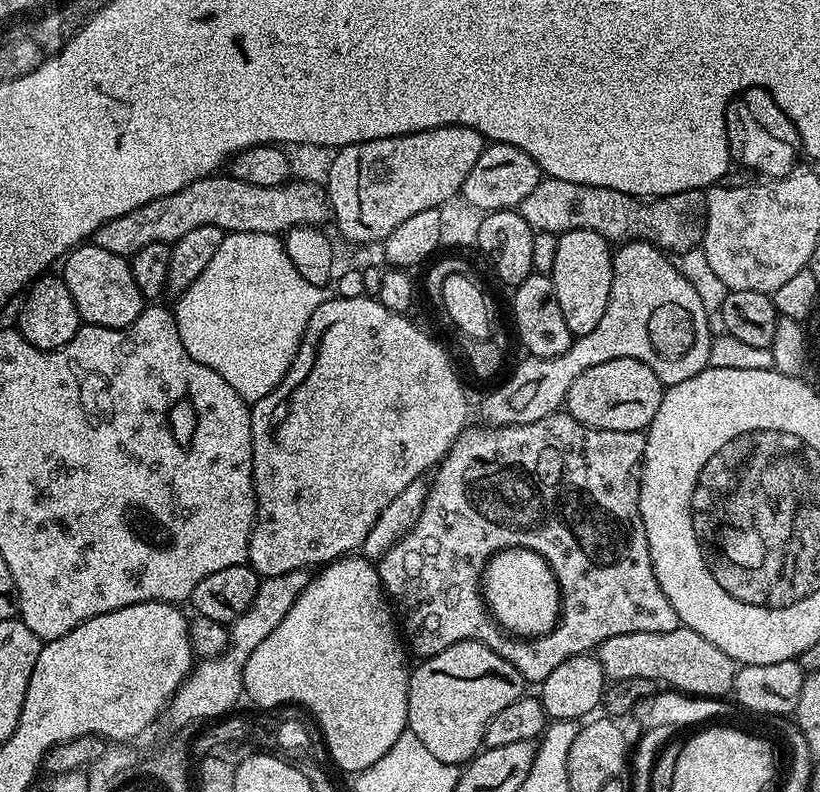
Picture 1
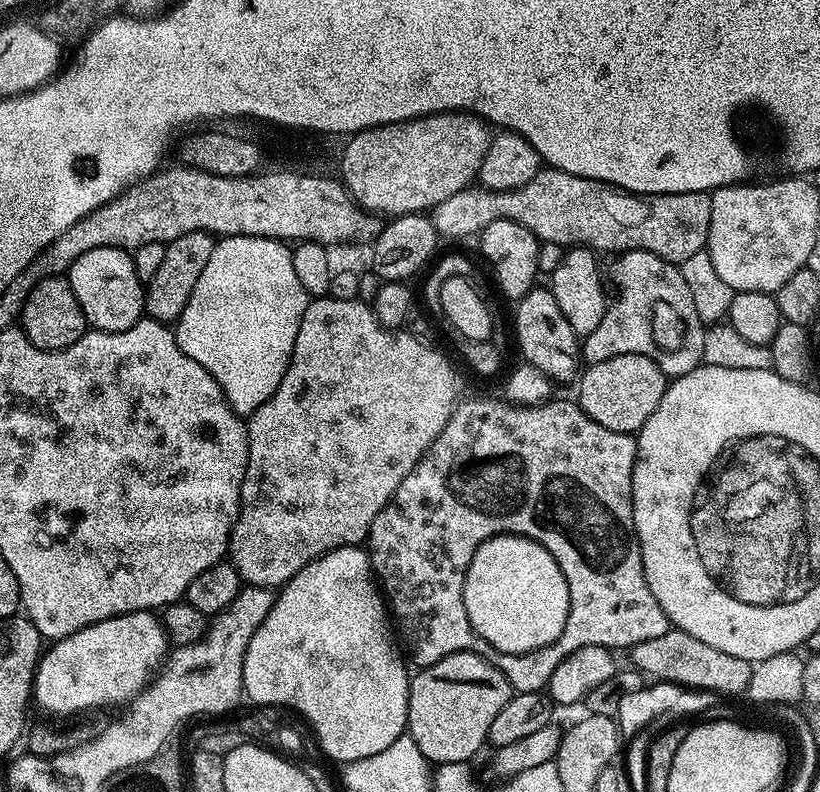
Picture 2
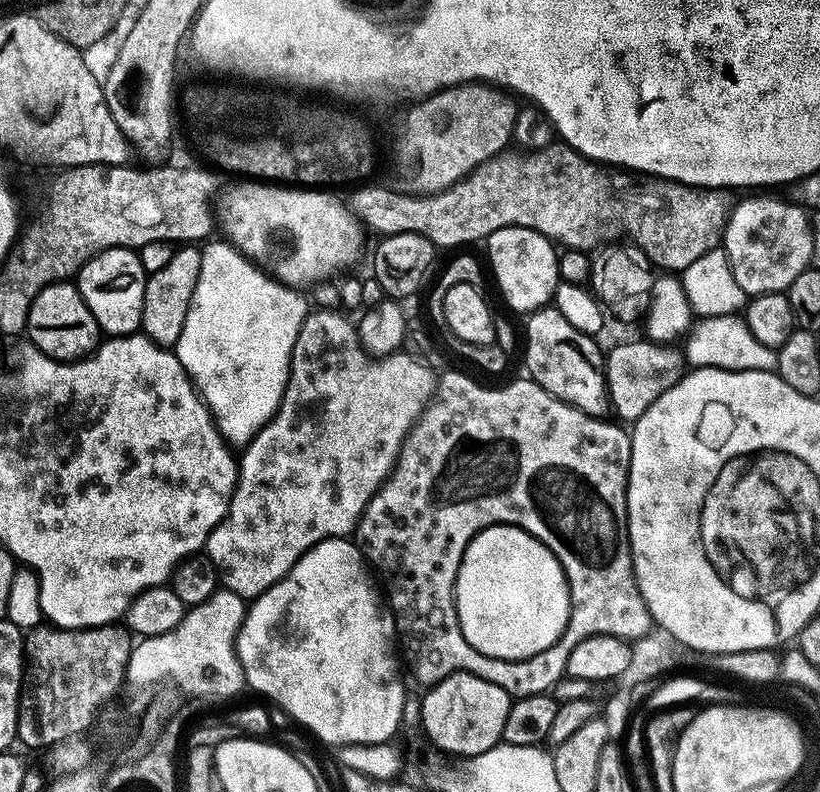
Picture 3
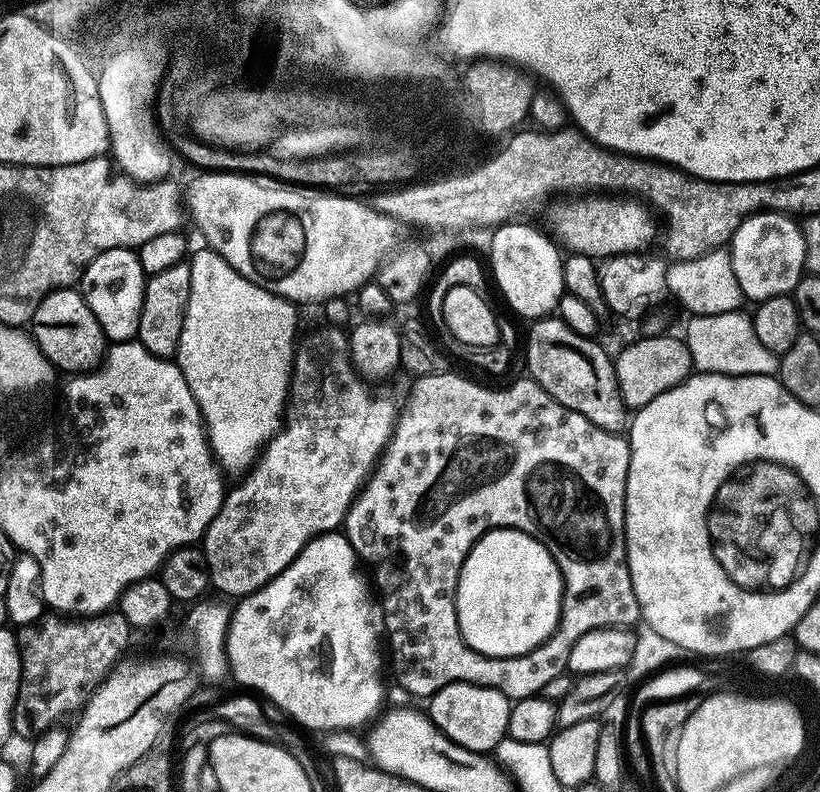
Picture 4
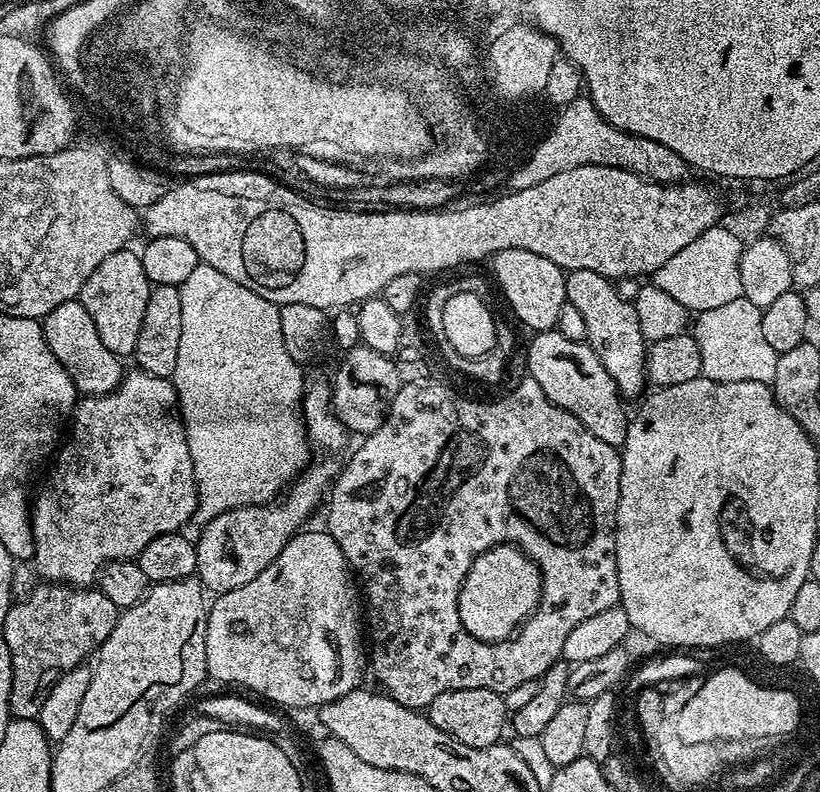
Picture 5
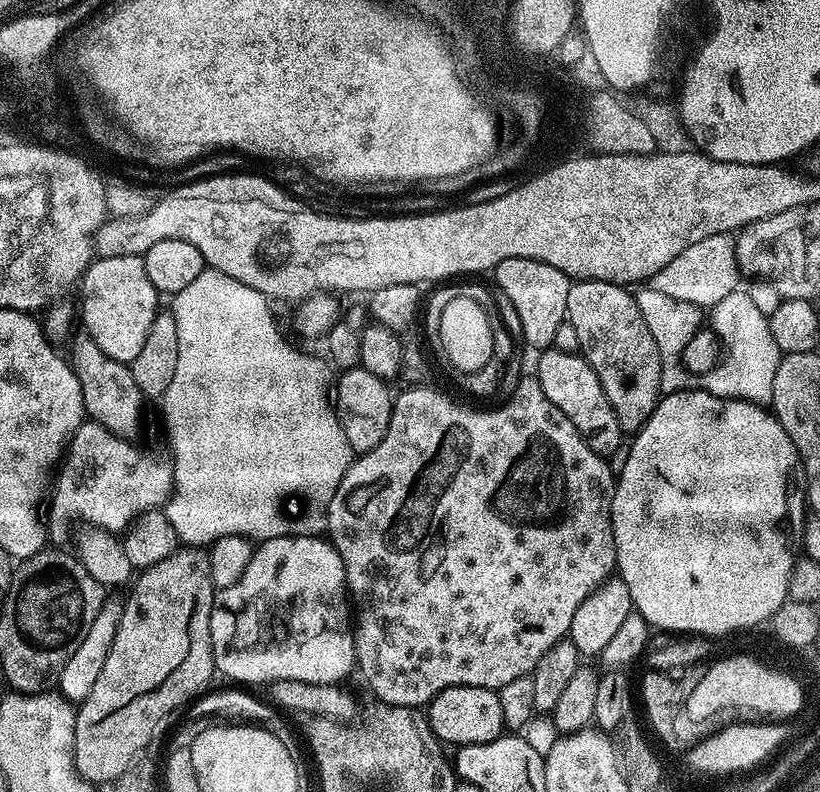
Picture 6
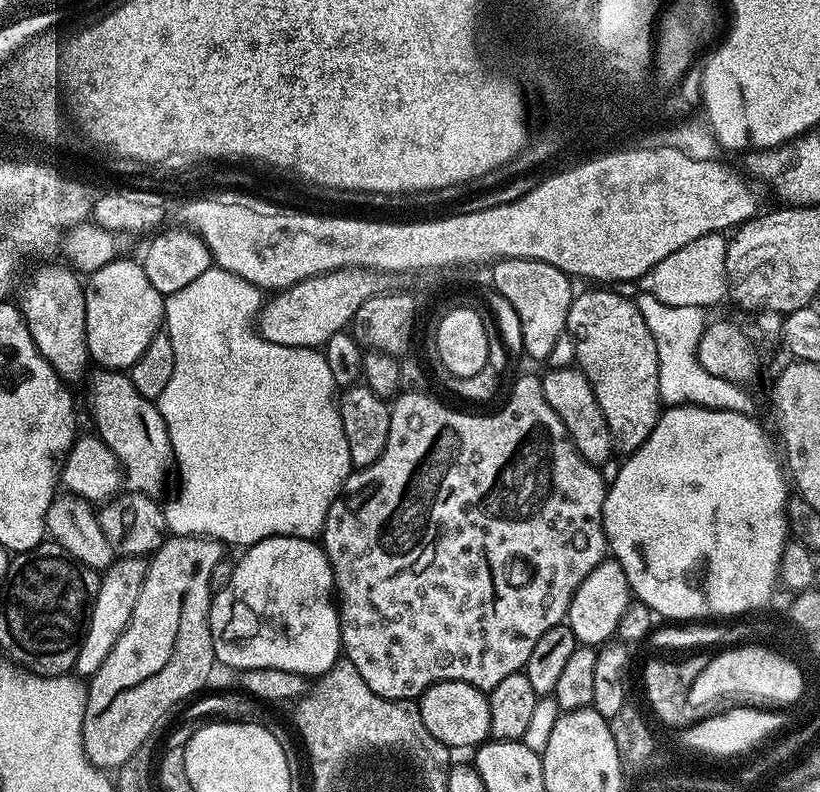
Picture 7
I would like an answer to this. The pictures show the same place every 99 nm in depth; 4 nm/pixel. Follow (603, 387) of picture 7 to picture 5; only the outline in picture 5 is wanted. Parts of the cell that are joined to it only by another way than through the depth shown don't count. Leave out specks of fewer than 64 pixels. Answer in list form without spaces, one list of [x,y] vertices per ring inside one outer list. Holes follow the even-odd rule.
[[[574,270],[564,278],[566,286],[565,301],[581,312],[586,322],[586,342],[598,354],[606,374],[614,378],[614,386],[621,396],[631,398],[646,385],[644,359],[648,356],[648,344],[639,326],[638,314],[633,301],[619,293],[617,285],[594,270]]]

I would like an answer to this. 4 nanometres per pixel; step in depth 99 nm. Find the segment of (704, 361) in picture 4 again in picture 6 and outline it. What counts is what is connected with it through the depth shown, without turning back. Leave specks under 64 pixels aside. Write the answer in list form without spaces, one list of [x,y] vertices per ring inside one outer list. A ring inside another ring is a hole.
[[[737,290],[712,305],[710,315],[710,328],[720,341],[722,355],[705,376],[699,377],[699,387],[722,400],[751,400],[761,406],[771,405],[774,373],[778,371],[782,354],[770,335],[768,312],[760,309],[759,302],[750,293]]]

